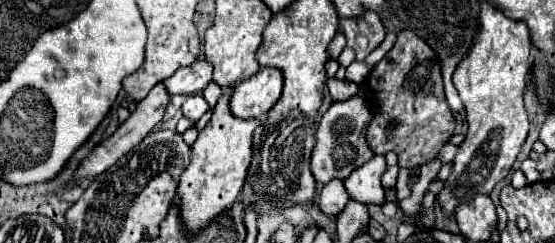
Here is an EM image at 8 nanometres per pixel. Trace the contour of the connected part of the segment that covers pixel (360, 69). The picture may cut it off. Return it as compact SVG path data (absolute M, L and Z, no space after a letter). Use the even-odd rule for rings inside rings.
M353 61L349 67L347 67L347 79L349 81L355 81L355 83L361 83L367 79L371 67L365 63L365 61Z

